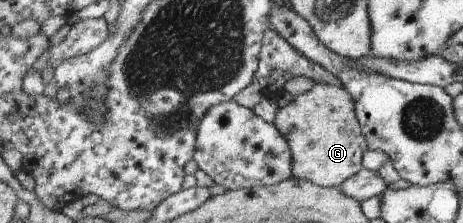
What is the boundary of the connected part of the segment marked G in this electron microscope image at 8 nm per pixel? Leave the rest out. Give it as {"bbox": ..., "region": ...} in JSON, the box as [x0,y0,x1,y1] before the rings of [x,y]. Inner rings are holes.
{"bbox":[274,83,369,187],"region":[[[316,83],[307,92],[279,109],[274,125],[290,142],[294,176],[324,187],[340,187],[362,170],[369,141],[358,120],[356,102],[346,87]]]}

